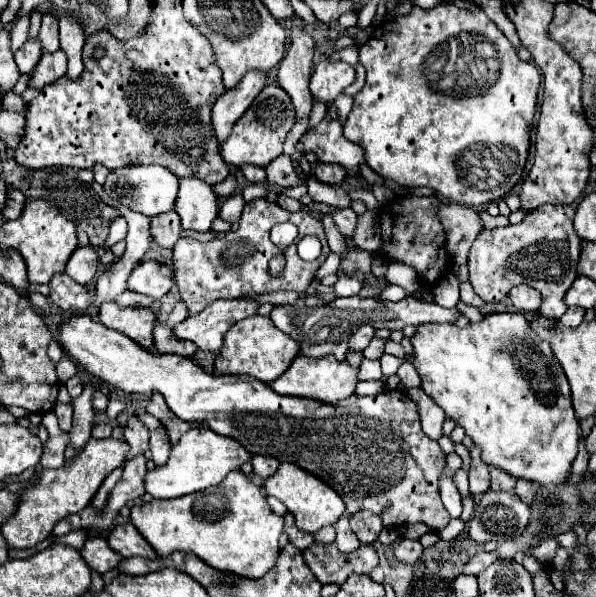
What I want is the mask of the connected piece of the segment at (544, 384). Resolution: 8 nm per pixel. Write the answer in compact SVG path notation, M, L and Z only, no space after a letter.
M495 313L467 329L419 325L411 343L423 391L481 447L487 465L537 483L549 493L567 481L579 441L569 383L549 343L533 335L521 313Z

